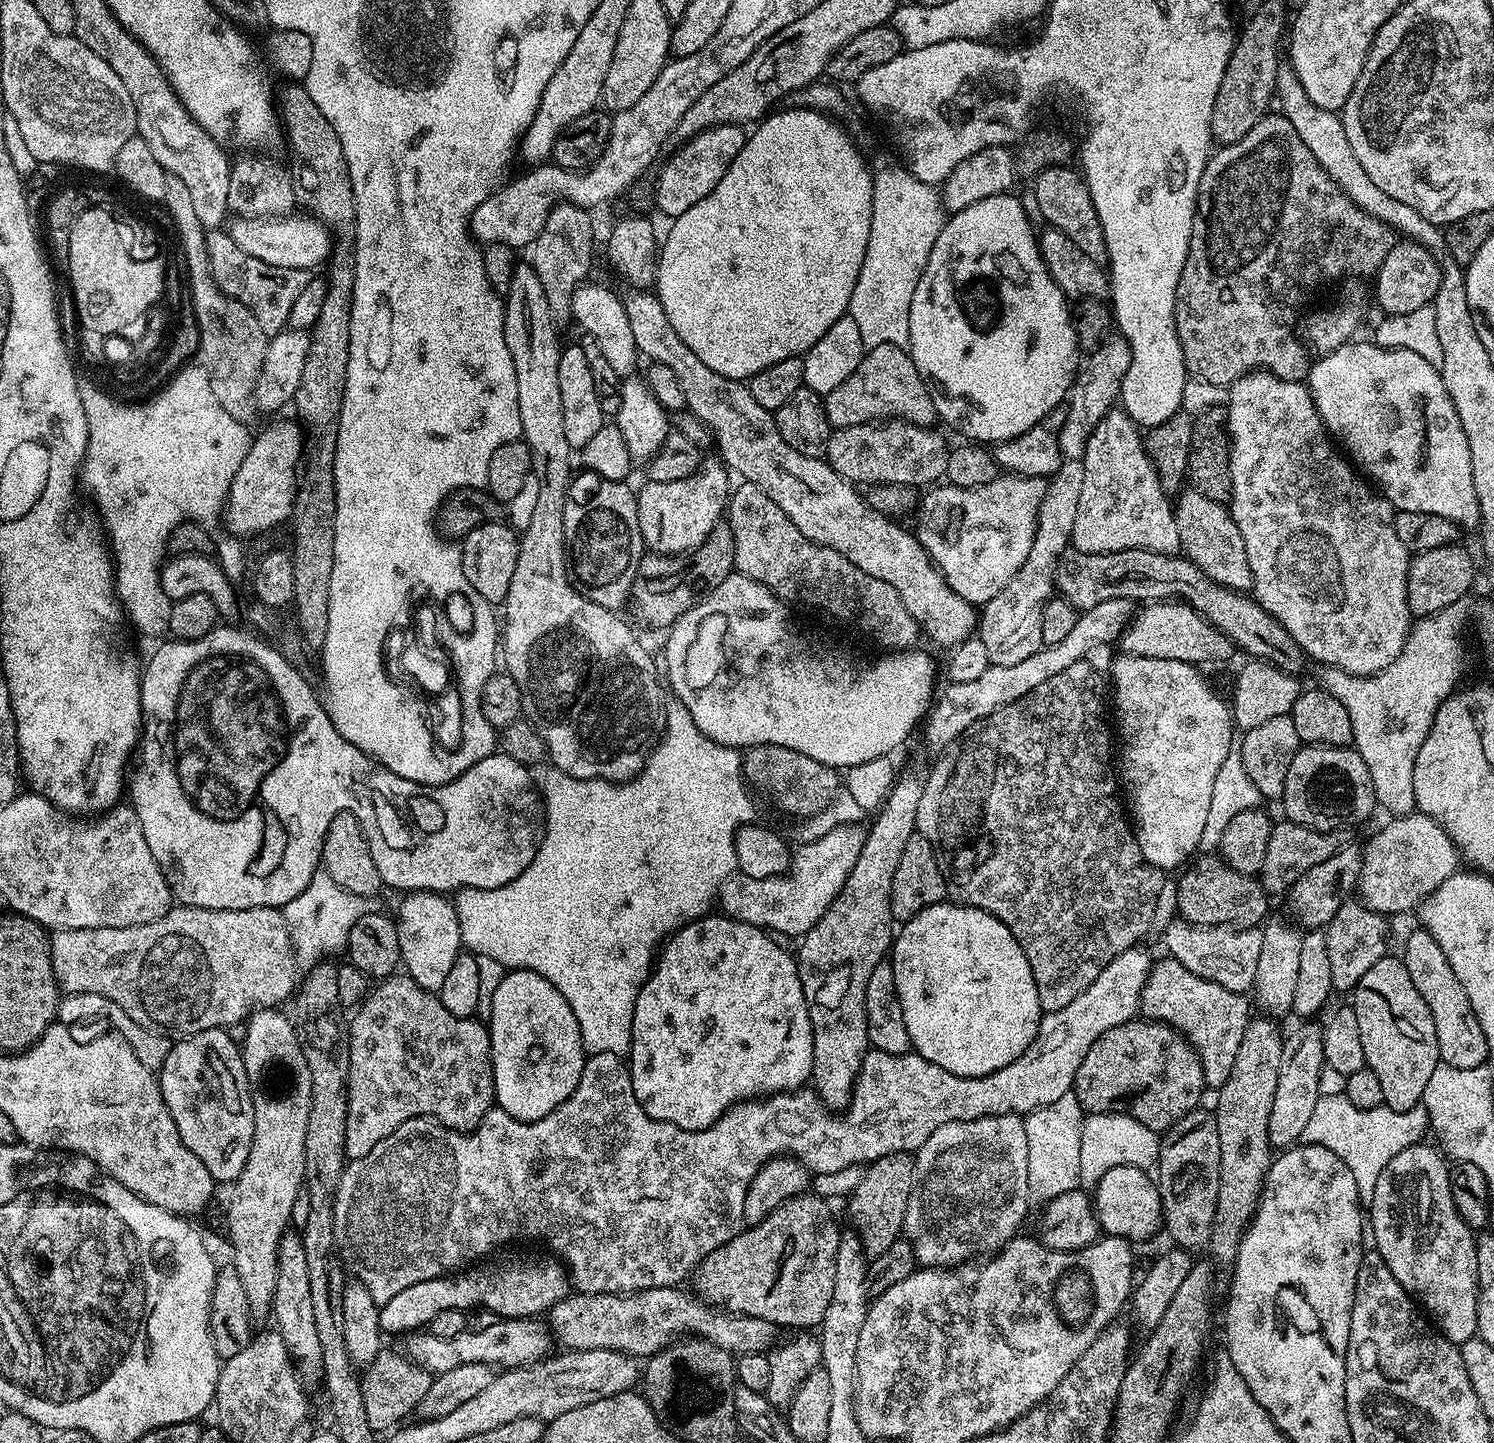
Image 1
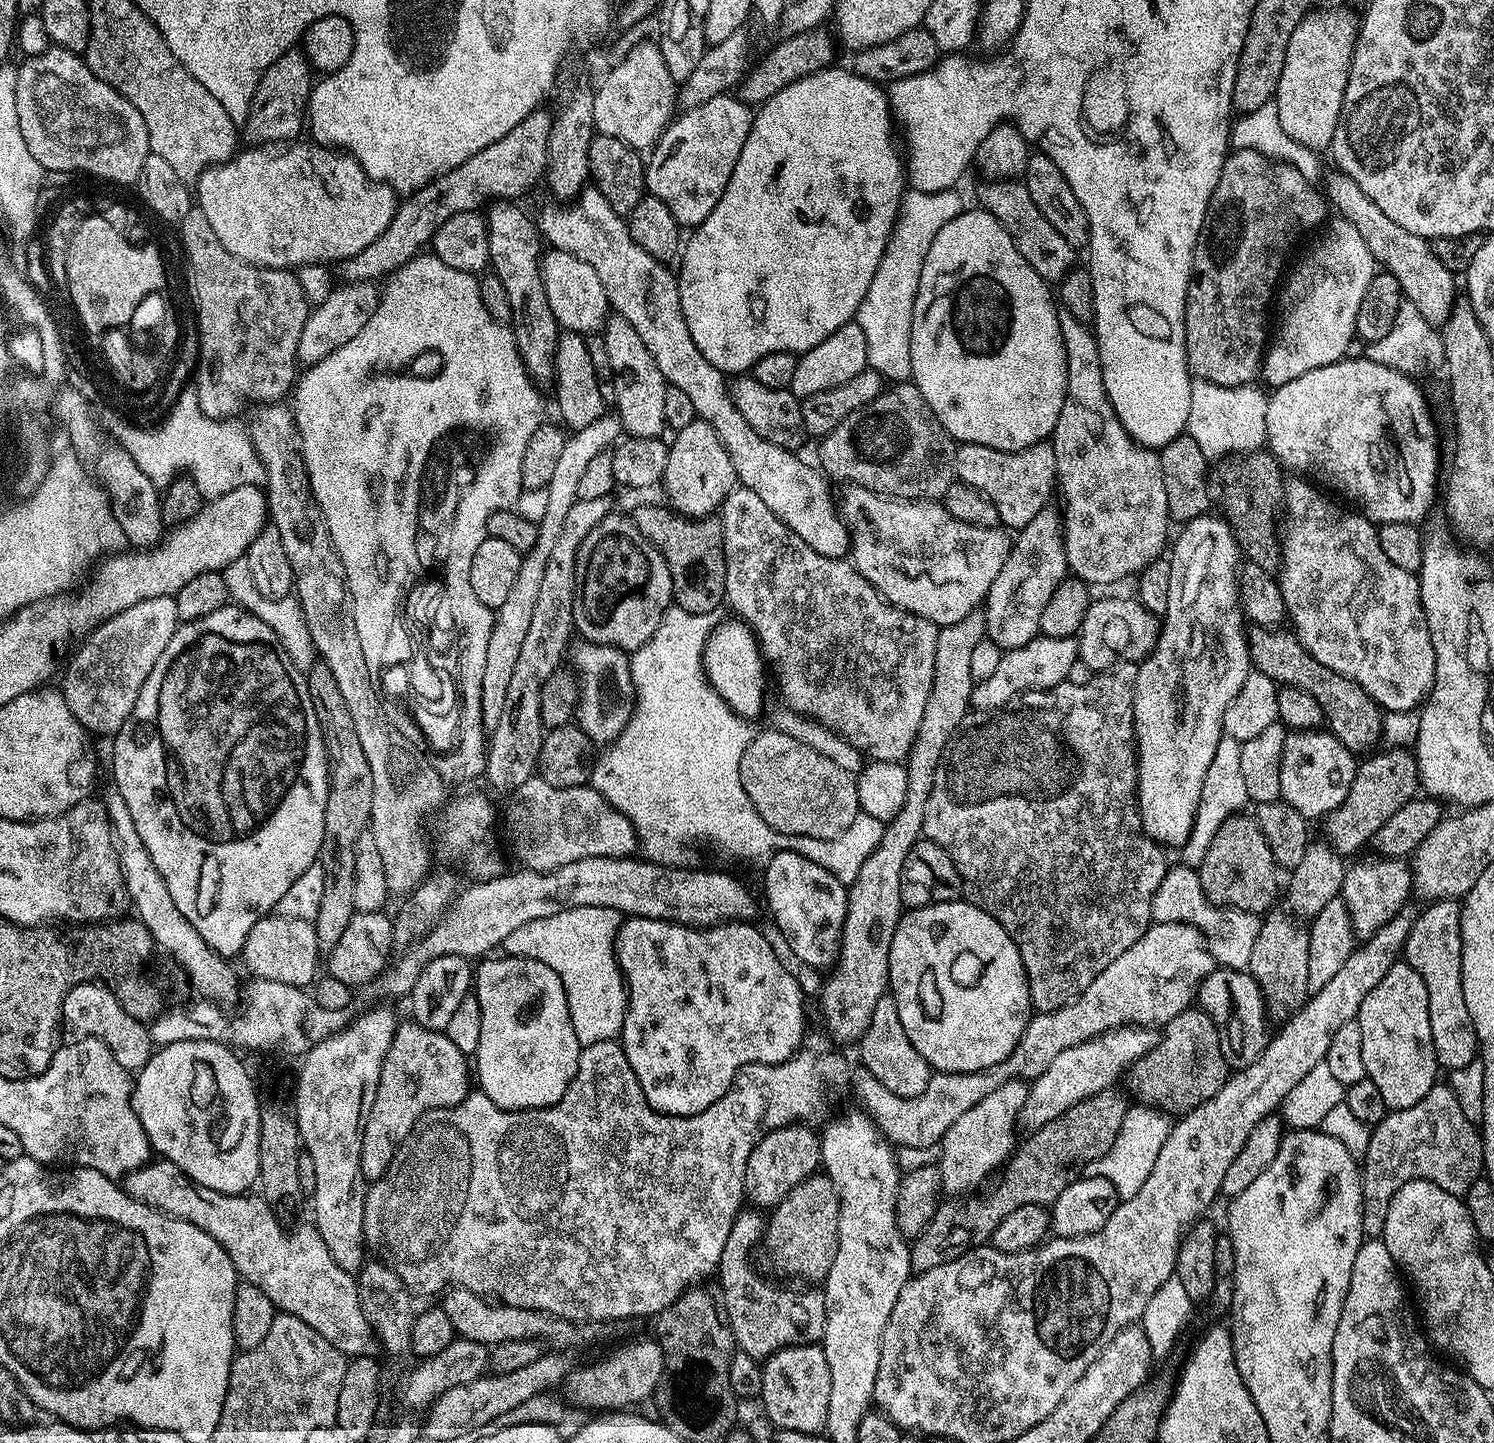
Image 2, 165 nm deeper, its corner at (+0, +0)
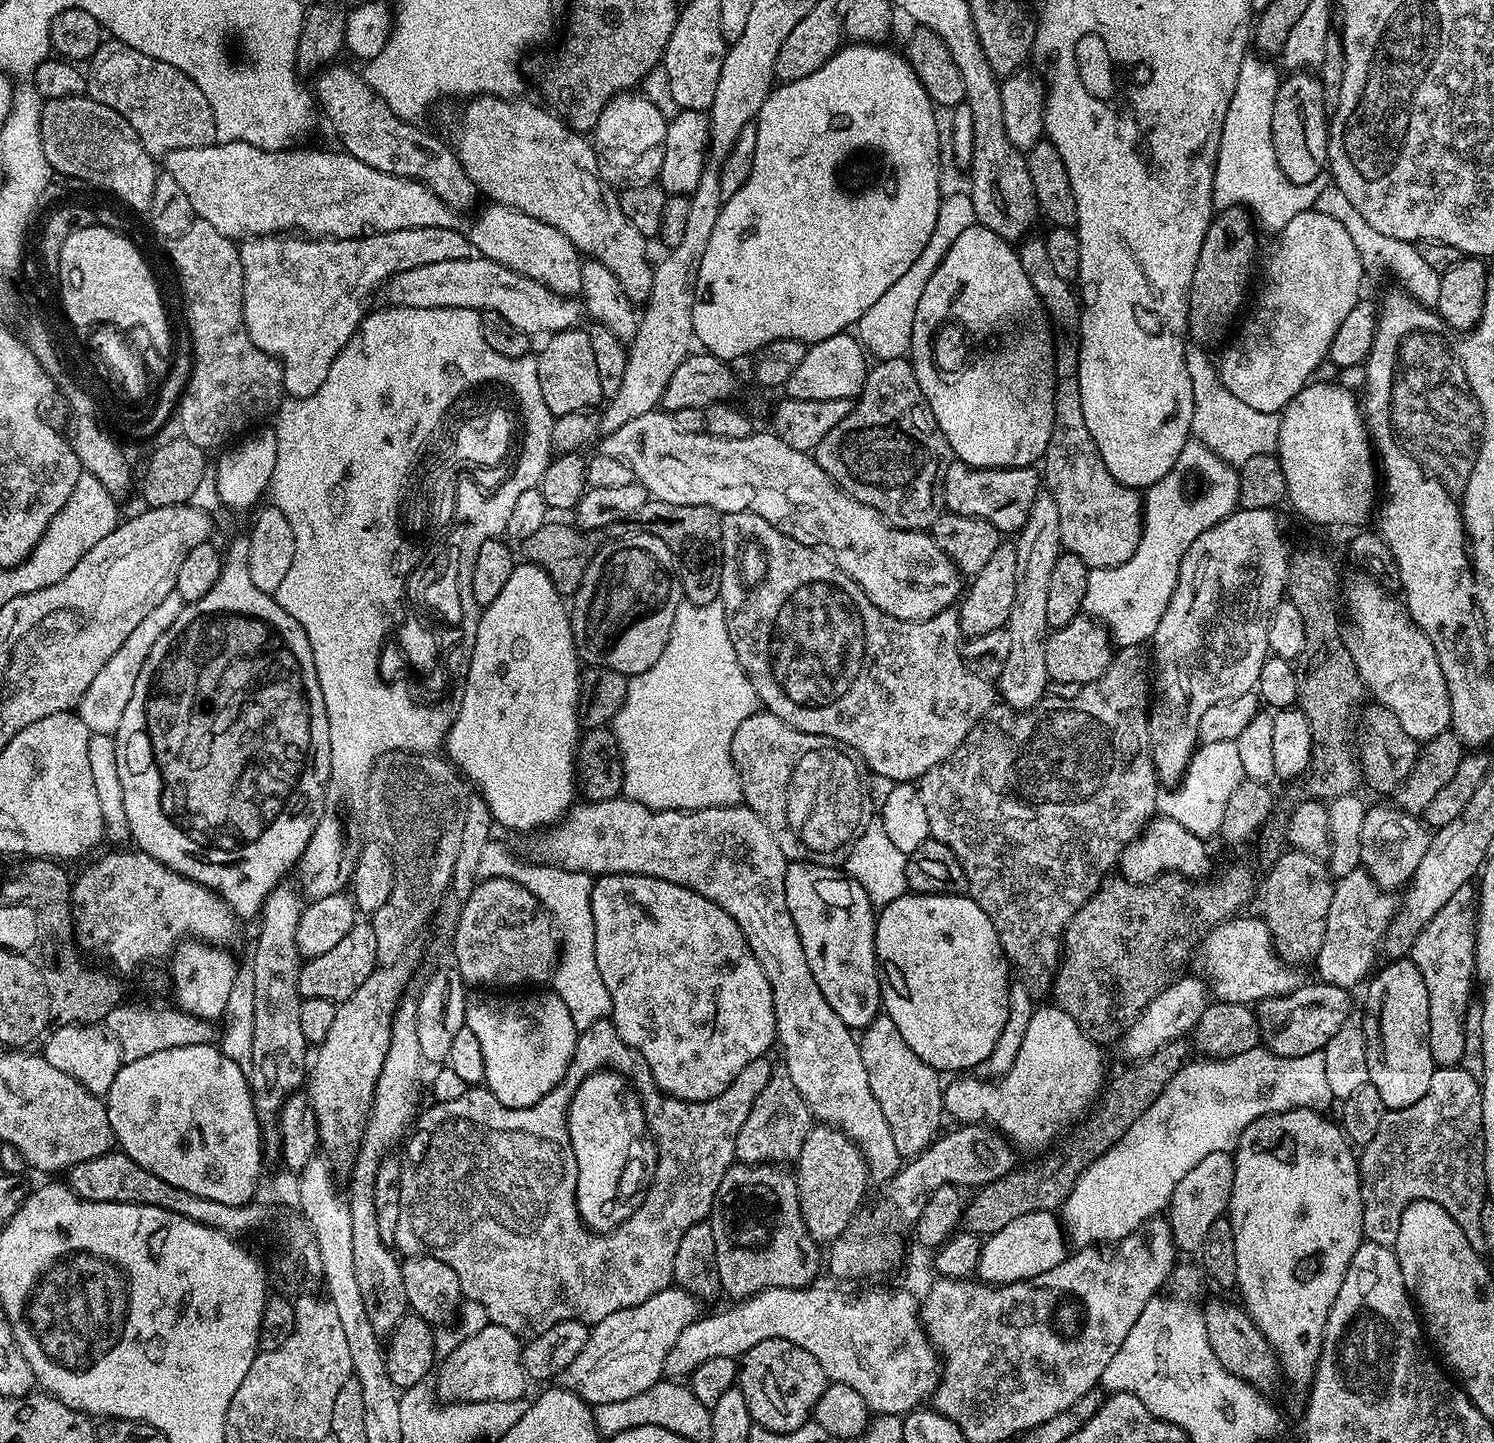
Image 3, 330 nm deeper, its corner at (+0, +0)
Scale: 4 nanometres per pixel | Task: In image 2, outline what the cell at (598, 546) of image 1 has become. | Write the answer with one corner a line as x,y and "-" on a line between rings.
610,514
586,534
576,559
576,605
574,606
574,628
589,644
612,644
631,654
640,648
658,630
664,621
664,612
673,607
672,575
664,555
652,547
638,530
636,523
627,515

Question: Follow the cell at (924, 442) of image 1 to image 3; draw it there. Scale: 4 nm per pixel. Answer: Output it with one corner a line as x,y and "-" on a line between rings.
890,358
889,360
878,360
869,367
866,382
862,386
860,395
855,397
850,414
846,414
846,418
842,418
842,422
838,422
838,426
834,426
834,430
830,430
830,434
826,434
826,438
822,438
822,442
814,449
814,459
816,464
822,466
822,470
826,470
828,477
830,477
836,486
841,488
846,495
850,498
854,498
858,502
862,502
866,506
870,506
879,516
884,517
888,523
896,528
909,528
912,532
931,529
932,523
940,517
941,512
945,511
944,479
946,478
948,465
951,464
954,459
952,448
946,442
946,438
942,434
942,430
930,410
930,406
922,394
920,377
914,374
911,359

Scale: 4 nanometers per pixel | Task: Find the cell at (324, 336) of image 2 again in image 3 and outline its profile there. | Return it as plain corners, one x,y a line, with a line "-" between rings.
479,254
458,262
430,262
394,274
386,285
387,303
398,308
474,308
483,314
497,312
518,330
529,334
564,332
581,323
582,304
571,296
559,296
542,282
526,278
513,268

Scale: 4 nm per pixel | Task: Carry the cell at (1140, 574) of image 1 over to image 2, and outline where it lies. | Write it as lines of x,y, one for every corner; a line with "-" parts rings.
1253,627
1248,632
1248,649
1253,669
1266,674
1277,685
1301,688
1306,690
1306,694
1314,694
1314,698
1318,698
1318,706
1322,706
1324,711
1327,731
1354,754
1371,753
1377,747
1375,744
1381,743
1384,731
1384,716
1380,705
1370,698
1370,694
1366,694
1366,690
1362,690
1362,686
1358,686
1358,682
1330,670
1330,666
1322,666
1322,662
1310,655
1291,631
1280,631
1284,630

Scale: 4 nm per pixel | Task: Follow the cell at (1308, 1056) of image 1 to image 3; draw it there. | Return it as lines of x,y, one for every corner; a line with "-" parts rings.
1223,1152
1206,1154
1178,1186
1174,1186
1174,1194
1168,1201
1166,1219
1172,1227
1172,1240
1181,1253
1203,1249
1206,1230
1214,1226
1214,1222
1221,1219
1228,1211
1230,1194
1234,1186
1234,1170
1236,1161
1231,1155

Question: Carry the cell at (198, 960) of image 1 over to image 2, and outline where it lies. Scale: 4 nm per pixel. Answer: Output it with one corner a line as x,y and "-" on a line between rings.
275,914
264,916
246,938
243,960
245,966
253,972
251,974
253,977
307,989
317,979
316,967
319,964
321,967
322,964
316,925
310,920
286,918

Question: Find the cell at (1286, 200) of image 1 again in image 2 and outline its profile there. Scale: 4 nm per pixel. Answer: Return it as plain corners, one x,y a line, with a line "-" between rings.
1245,148
1233,151
1225,160
1212,196
1214,204
1208,207
1212,214
1210,230
1206,230
1202,244
1196,244
1194,250
1192,281
1188,284
1184,311
1188,370
1195,379
1217,383
1220,387
1242,387
1251,385
1262,372
1266,341
1270,336
1268,307
1271,304
1273,307
1285,271
1284,259
1311,228
1319,229
1325,223
1330,208
1317,185
1294,165

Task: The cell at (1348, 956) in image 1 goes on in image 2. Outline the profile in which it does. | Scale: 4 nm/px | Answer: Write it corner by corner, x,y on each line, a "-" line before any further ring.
1375,858
1365,864
1356,864
1344,873
1342,890
1339,899
1346,902
1346,910
1350,912
1352,930
1361,941
1369,940
1390,918
1405,911
1408,896
1413,895
1412,870
1400,858

